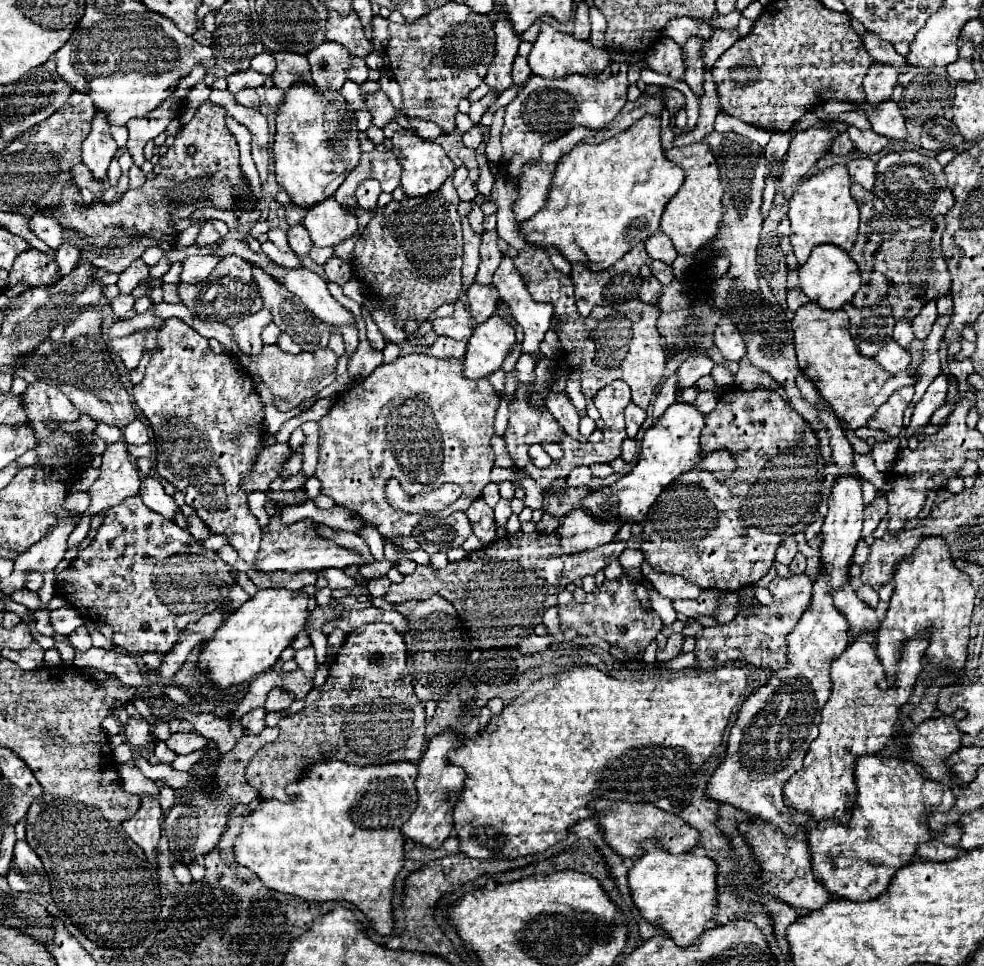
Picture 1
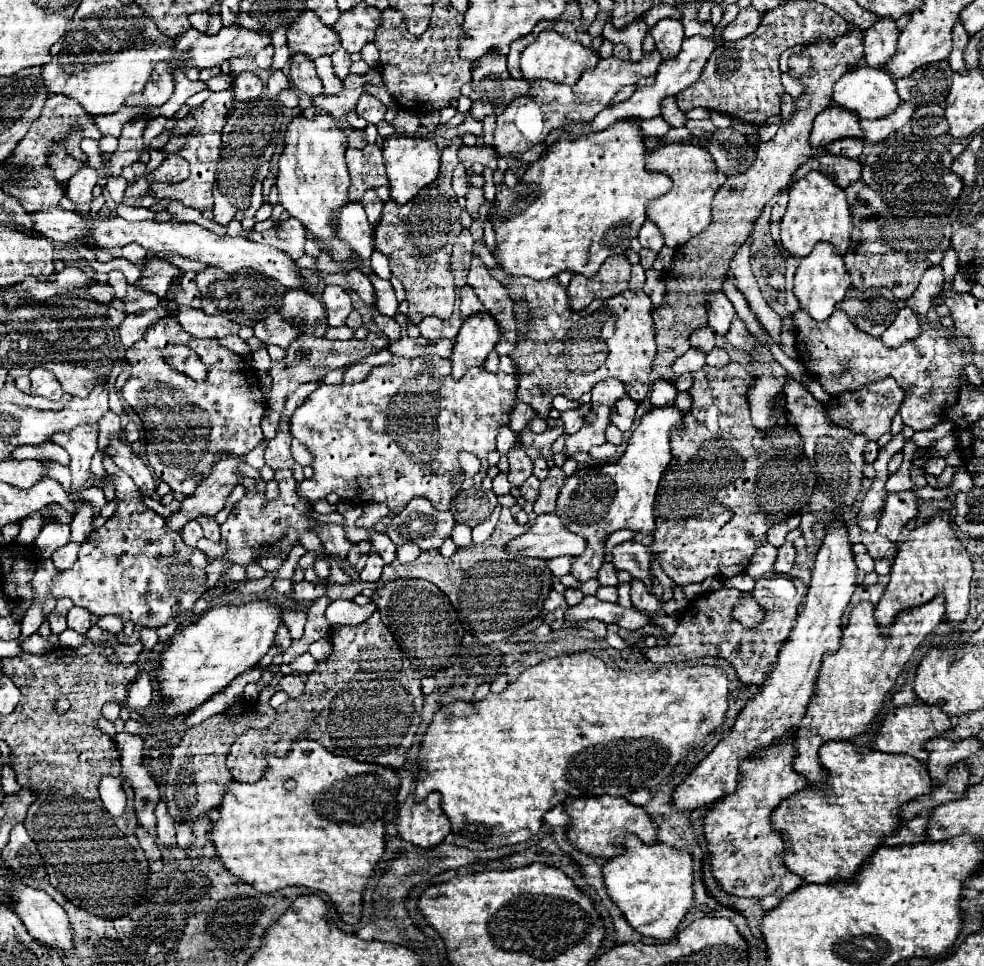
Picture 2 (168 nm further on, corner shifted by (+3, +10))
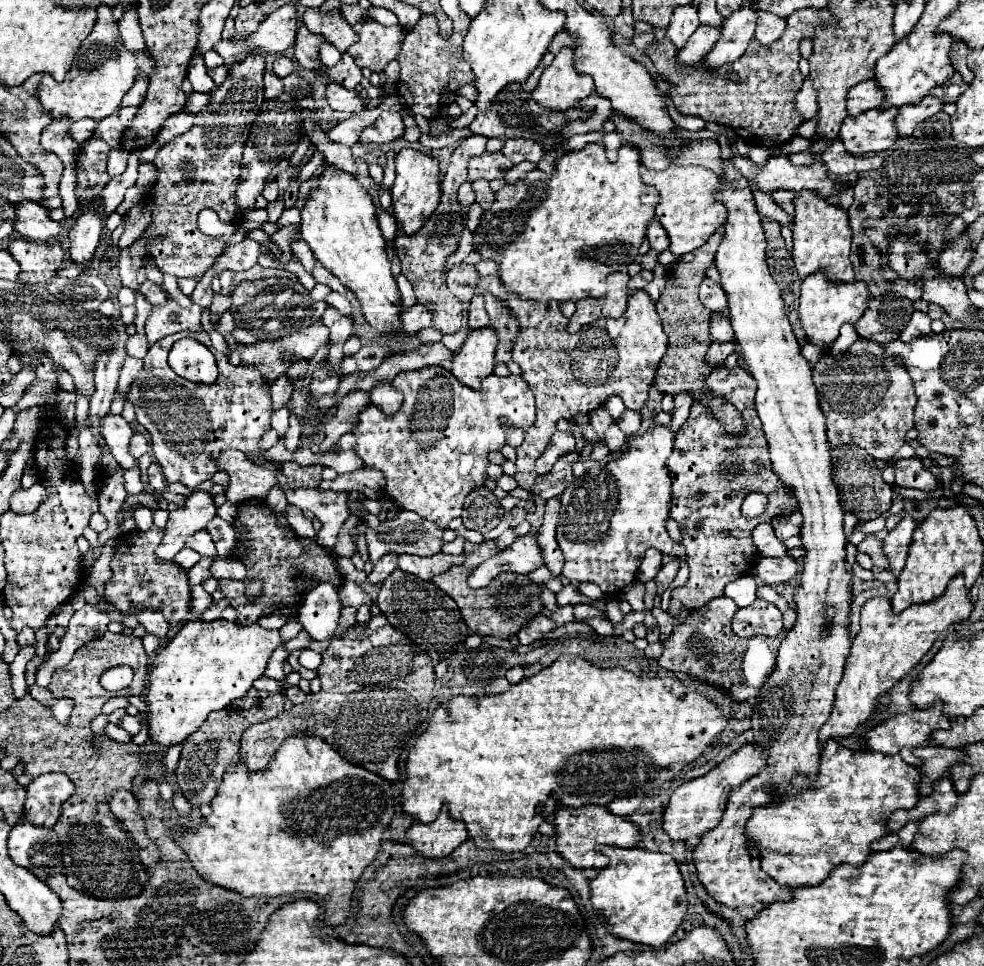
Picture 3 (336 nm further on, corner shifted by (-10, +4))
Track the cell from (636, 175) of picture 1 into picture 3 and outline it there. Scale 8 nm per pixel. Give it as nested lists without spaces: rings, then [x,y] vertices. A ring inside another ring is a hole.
[[[588,144],[584,150],[580,152],[572,152],[572,154],[564,154],[562,158],[558,158],[554,162],[554,170],[550,174],[542,172],[542,170],[532,170],[524,176],[524,180],[518,180],[516,184],[506,184],[504,188],[500,188],[494,194],[494,202],[490,208],[484,210],[478,228],[474,230],[474,250],[480,252],[482,260],[494,260],[498,262],[498,278],[500,282],[506,286],[506,292],[516,294],[522,300],[534,300],[534,302],[578,302],[582,298],[602,298],[606,294],[606,276],[612,272],[622,272],[628,264],[638,260],[638,248],[646,236],[646,226],[648,222],[654,218],[654,208],[658,204],[658,192],[654,186],[646,186],[640,180],[640,152],[632,146],[622,146],[618,162],[610,164],[606,158],[606,150],[602,144]]]

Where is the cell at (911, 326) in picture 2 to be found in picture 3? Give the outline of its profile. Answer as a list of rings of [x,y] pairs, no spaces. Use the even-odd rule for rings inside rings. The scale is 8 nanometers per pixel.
[[[914,312],[908,326],[902,330],[900,334],[900,340],[902,342],[910,342],[912,338],[918,338],[918,336],[930,336],[932,334],[932,328],[930,328],[930,316],[926,312]]]

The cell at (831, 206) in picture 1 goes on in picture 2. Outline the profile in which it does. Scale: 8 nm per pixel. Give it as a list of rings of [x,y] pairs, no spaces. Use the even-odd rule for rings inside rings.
[[[809,172],[789,186],[789,206],[781,220],[781,242],[793,256],[807,256],[819,240],[835,244],[839,254],[845,254],[851,240],[851,208],[845,190],[833,184],[833,176]]]

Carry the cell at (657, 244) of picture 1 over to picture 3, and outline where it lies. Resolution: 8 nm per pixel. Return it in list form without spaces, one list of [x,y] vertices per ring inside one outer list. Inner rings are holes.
[[[650,220],[650,226],[646,228],[646,236],[648,236],[648,240],[650,240],[650,248],[654,248],[656,252],[668,250],[666,230],[662,228],[662,224],[660,224],[658,220]]]

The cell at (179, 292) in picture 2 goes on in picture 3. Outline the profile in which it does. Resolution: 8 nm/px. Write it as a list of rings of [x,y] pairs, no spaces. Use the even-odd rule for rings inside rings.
[[[214,294],[214,302],[210,306],[210,312],[212,314],[222,314],[228,308],[230,308],[230,298],[224,296],[224,294]]]

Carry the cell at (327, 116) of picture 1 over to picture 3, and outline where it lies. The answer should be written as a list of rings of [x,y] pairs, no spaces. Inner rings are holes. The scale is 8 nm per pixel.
[[[328,166],[328,170],[320,176],[320,188],[312,192],[302,210],[300,234],[314,252],[316,260],[354,292],[366,322],[376,330],[376,334],[396,336],[402,332],[402,300],[396,280],[390,272],[390,260],[384,250],[384,238],[378,228],[376,210],[370,194],[354,176]]]

